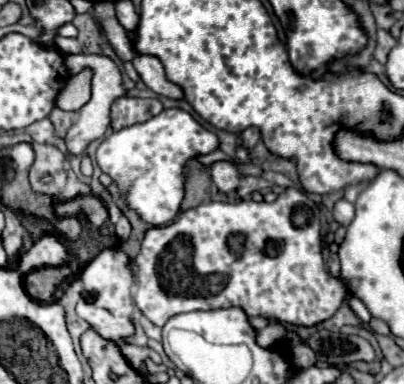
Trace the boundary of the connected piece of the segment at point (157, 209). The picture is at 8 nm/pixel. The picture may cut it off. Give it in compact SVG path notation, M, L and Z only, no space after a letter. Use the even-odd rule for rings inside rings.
M168 109L158 117L152 117L146 123L126 127L118 133L106 137L98 151L96 161L98 167L112 177L112 181L126 195L128 205L150 225L168 225L180 211L180 203L184 199L182 187L182 167L190 157L210 153L218 147L218 137L204 129L190 113L180 109ZM152 177L156 181L164 181L158 189L150 191Z

